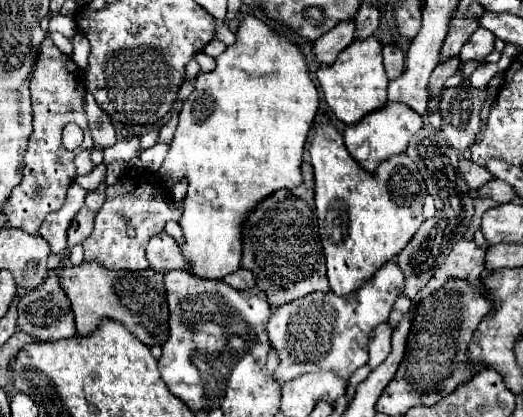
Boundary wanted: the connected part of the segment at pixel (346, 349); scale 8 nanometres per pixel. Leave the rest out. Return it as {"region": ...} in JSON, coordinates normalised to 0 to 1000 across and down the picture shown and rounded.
{"region":[[[753,624],[738,628],[719,657],[677,695],[677,705],[646,710],[631,700],[600,700],[543,734],[532,734],[516,753],[512,811],[532,844],[535,873],[524,887],[524,911],[547,921],[577,897],[635,887],[654,911],[665,911],[677,887],[704,863],[704,806],[707,796],[742,767],[742,753],[769,700],[772,662]]]}

